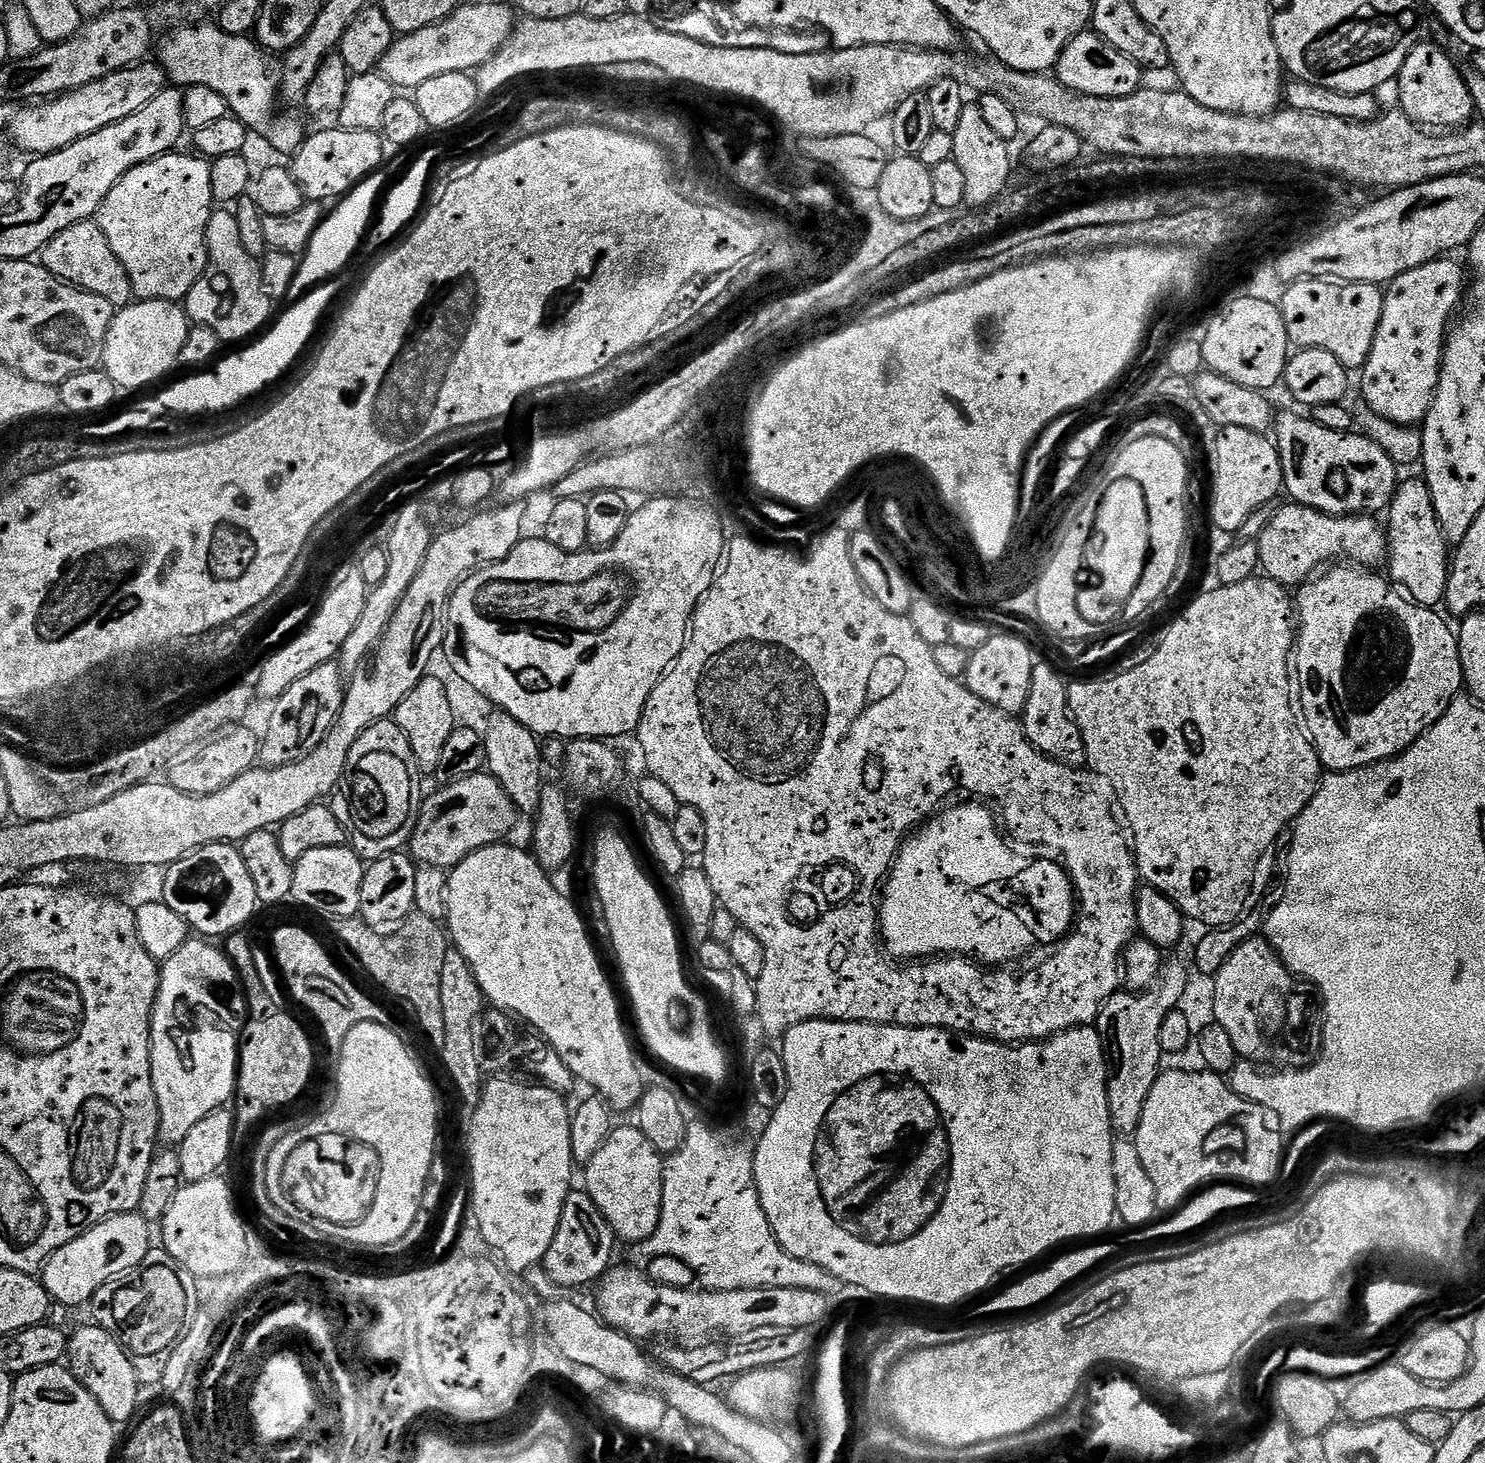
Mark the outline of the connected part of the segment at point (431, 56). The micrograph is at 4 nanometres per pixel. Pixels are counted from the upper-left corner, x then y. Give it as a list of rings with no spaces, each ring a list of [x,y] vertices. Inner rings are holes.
[[[464,2],[445,20],[393,39],[390,50],[380,59],[379,72],[398,90],[414,90],[438,74],[479,70],[512,35],[514,12],[504,4]]]

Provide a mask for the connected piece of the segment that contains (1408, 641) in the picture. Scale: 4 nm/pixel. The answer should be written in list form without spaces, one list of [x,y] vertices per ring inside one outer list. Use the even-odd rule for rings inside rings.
[[[1332,566],[1323,574],[1309,579],[1295,593],[1294,608],[1298,613],[1298,635],[1294,641],[1294,676],[1300,679],[1298,684],[1298,708],[1302,713],[1302,724],[1306,729],[1321,765],[1329,773],[1349,772],[1362,766],[1377,764],[1379,760],[1391,760],[1393,756],[1400,755],[1411,746],[1424,732],[1437,724],[1446,714],[1452,701],[1461,695],[1465,687],[1464,671],[1460,661],[1460,641],[1457,633],[1443,620],[1439,611],[1422,608],[1419,604],[1412,603],[1403,592],[1397,590],[1383,575],[1375,576],[1375,571],[1364,566]]]

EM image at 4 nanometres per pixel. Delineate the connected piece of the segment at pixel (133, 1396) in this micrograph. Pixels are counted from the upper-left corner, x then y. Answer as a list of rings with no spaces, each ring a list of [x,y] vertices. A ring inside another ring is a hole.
[[[95,1326],[78,1329],[76,1333],[68,1336],[66,1364],[78,1378],[78,1382],[86,1390],[90,1390],[98,1406],[102,1406],[113,1424],[123,1426],[135,1414],[142,1385],[130,1358],[124,1353],[116,1337]]]

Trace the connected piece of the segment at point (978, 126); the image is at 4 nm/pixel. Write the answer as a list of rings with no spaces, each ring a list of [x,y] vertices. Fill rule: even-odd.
[[[972,102],[965,103],[962,118],[958,121],[958,130],[951,134],[954,138],[952,159],[958,162],[962,175],[966,178],[964,204],[972,210],[986,208],[992,201],[1005,195],[1009,187],[1008,179],[1012,176],[1012,156],[1008,153],[1009,141],[998,138],[998,134],[990,130],[986,118],[982,118],[981,108]]]

